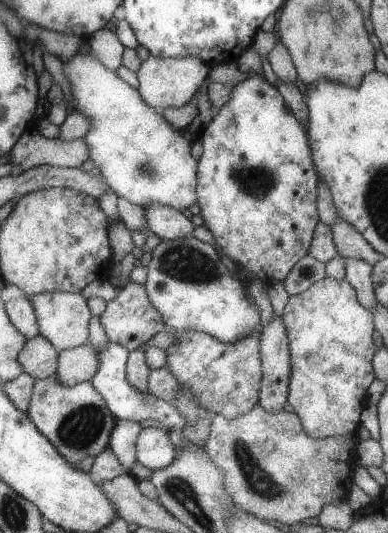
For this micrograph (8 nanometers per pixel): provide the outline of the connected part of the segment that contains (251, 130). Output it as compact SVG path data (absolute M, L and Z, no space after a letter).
M252 73L245 81L235 85L229 101L223 105L223 108L214 112L215 116L211 119L211 123L200 131L198 139L203 142L203 153L200 157L200 167L197 176L200 177L200 187L197 190L197 204L201 208L200 216L204 220L204 227L207 228L215 237L215 243L219 247L219 251L223 253L230 261L236 262L236 266L240 264L251 271L254 277L260 279L263 285L271 285L275 281L283 282L287 273L293 269L293 265L302 259L311 250L312 240L315 238L315 230L317 227L317 171L313 165L311 149L309 148L307 133L303 129L303 125L295 119L293 113L287 111L285 99L281 97L281 93L263 77Z

